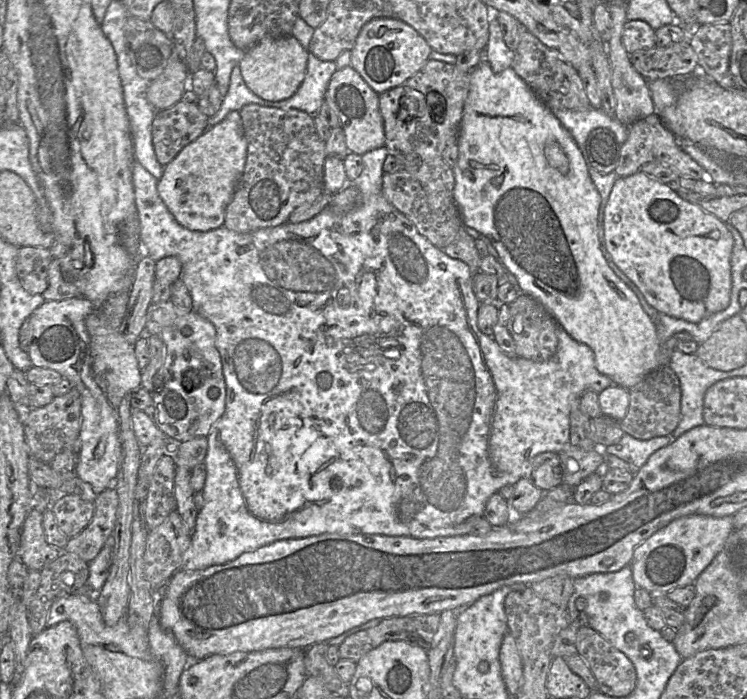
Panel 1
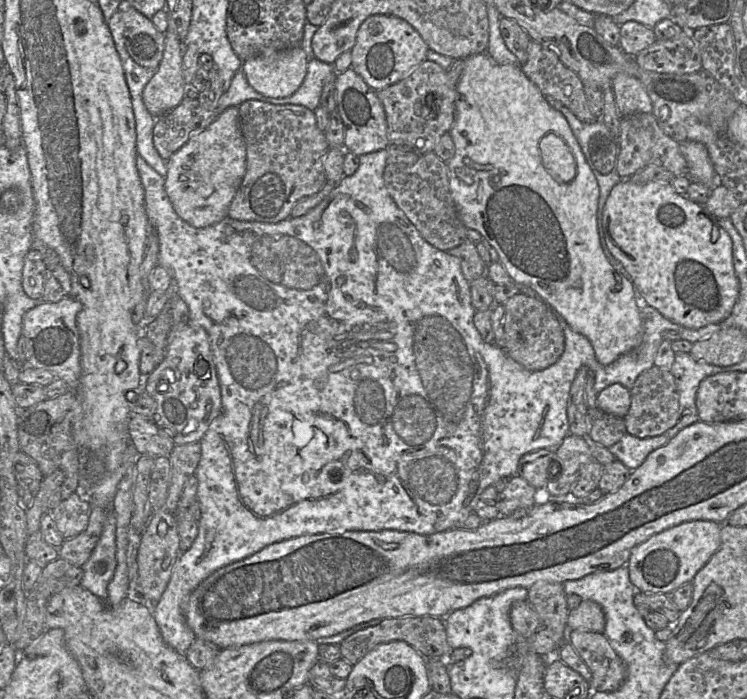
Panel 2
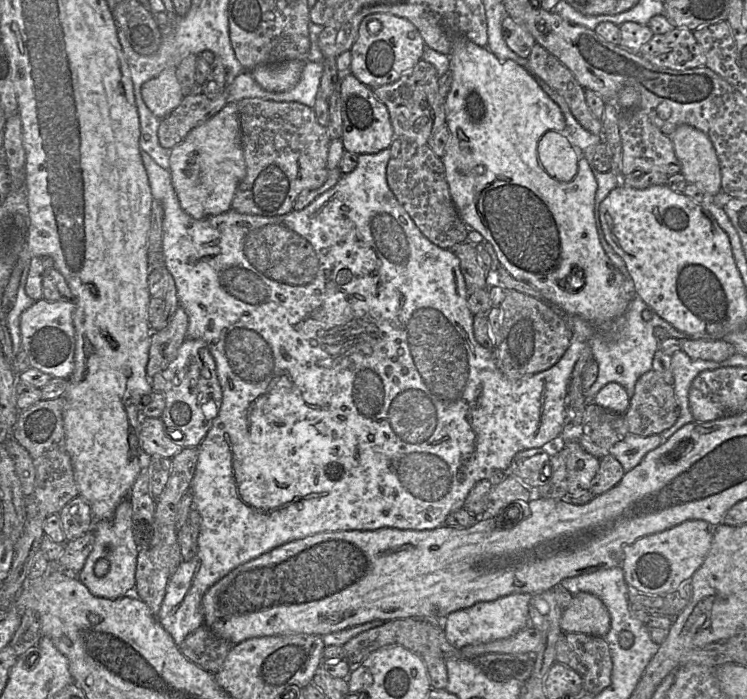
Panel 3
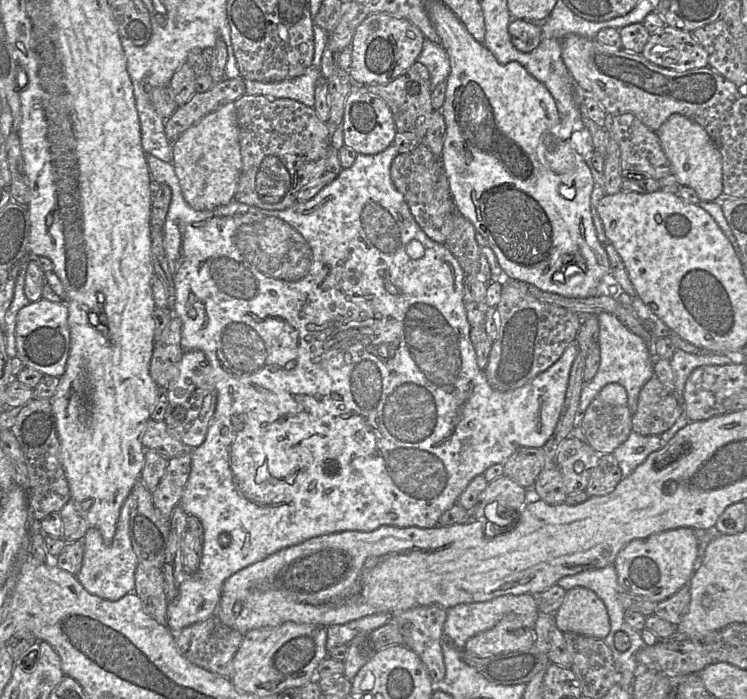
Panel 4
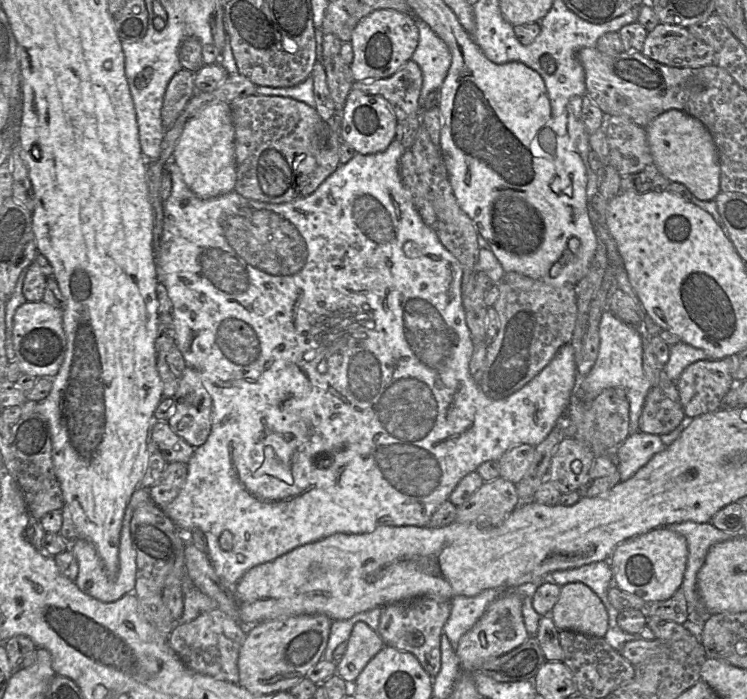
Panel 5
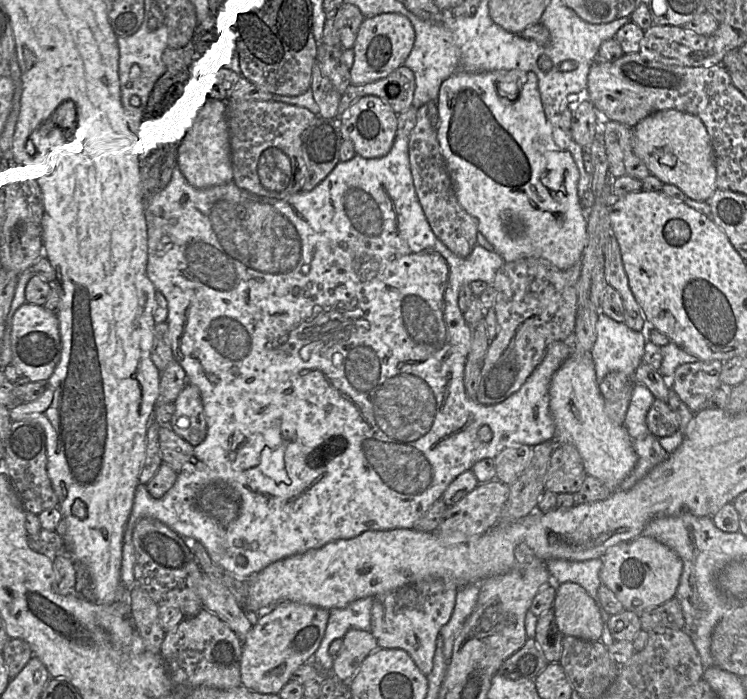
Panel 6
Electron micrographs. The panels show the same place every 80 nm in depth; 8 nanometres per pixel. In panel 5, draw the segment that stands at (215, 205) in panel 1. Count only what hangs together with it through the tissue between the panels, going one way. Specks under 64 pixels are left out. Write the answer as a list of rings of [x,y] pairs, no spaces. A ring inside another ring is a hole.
[[[217,102],[189,119],[175,146],[172,160],[178,165],[187,187],[199,198],[229,193],[236,184],[234,125],[230,103]]]

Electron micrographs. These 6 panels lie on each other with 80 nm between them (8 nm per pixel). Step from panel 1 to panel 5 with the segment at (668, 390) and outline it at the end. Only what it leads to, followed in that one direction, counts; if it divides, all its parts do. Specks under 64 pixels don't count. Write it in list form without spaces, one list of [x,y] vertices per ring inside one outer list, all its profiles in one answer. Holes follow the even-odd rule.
[[[658,386],[651,387],[638,422],[639,432],[664,435],[676,429],[684,418],[680,403],[666,397]]]

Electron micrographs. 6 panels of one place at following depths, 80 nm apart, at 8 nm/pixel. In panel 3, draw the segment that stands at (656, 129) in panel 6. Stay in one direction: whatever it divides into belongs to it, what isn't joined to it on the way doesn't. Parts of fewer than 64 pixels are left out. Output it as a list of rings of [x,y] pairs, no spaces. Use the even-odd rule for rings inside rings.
[[[683,124],[668,136],[687,184],[700,187],[706,196],[721,191],[721,171],[716,151],[702,131]]]

